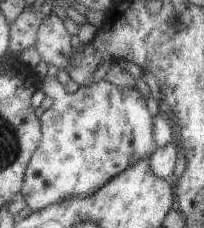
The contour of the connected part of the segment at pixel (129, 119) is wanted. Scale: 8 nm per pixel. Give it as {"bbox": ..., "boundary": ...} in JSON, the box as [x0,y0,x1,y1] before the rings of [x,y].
{"bbox":[21,75,158,211],"boundary":[[[46,75],[43,78],[43,84],[41,90],[48,96],[54,99],[53,104],[44,111],[44,113],[39,117],[41,122],[41,133],[42,138],[39,142],[38,148],[32,154],[26,174],[25,179],[21,188],[21,193],[23,194],[27,205],[30,206],[32,211],[42,210],[50,204],[55,202],[60,202],[68,197],[92,194],[97,188],[104,186],[111,178],[114,178],[117,174],[120,174],[123,170],[126,170],[129,166],[132,166],[135,162],[138,162],[141,158],[150,157],[150,154],[156,150],[158,147],[153,139],[153,116],[148,111],[148,106],[146,105],[146,99],[138,91],[136,87],[119,87],[110,84],[106,79],[102,79],[98,82],[92,83],[90,86],[81,86],[77,92],[73,94],[68,94],[62,83],[59,83],[55,76]]]}

